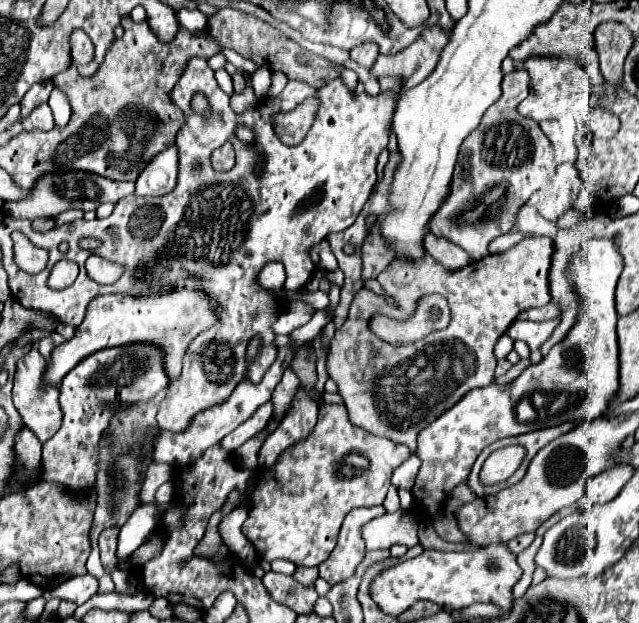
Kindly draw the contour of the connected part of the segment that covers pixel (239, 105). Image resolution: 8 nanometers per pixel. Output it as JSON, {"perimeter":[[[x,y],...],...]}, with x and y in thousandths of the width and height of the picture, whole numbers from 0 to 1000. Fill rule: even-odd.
{"perimeter":[[[391,135],[385,141],[385,148],[366,151],[366,161],[363,161],[363,170],[366,170],[369,180],[382,180],[388,173],[401,173],[401,167],[404,167],[404,157],[397,154],[397,144],[394,144]]]}

